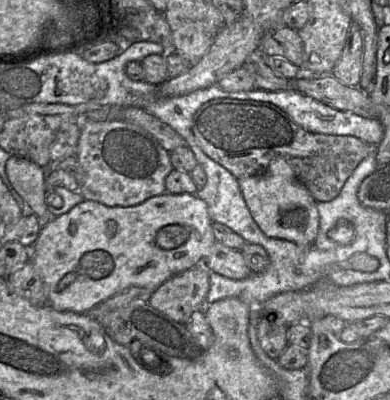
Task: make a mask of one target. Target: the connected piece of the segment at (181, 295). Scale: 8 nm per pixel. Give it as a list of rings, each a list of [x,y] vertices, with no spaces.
[[[200,263],[161,284],[148,302],[173,320],[184,324],[190,315],[206,307],[210,271]]]

